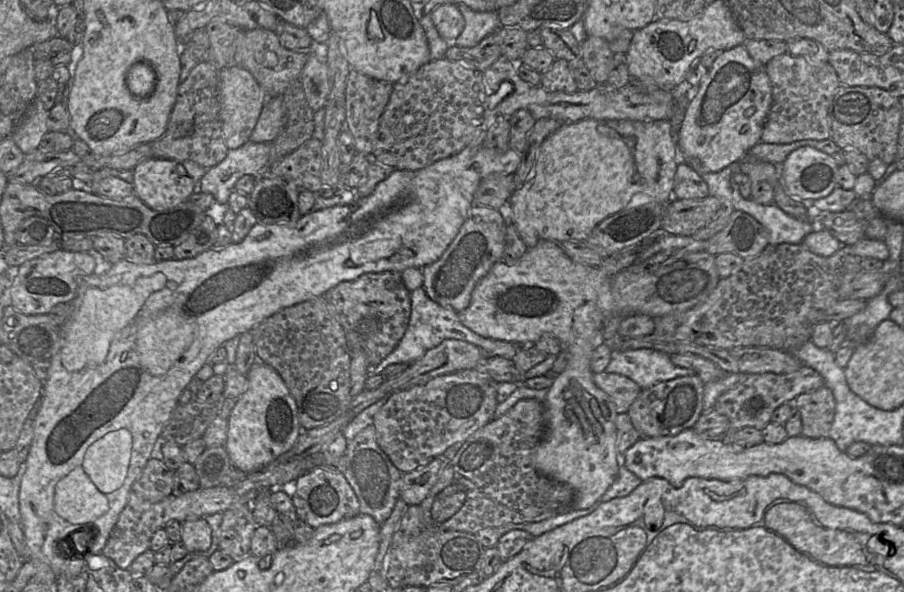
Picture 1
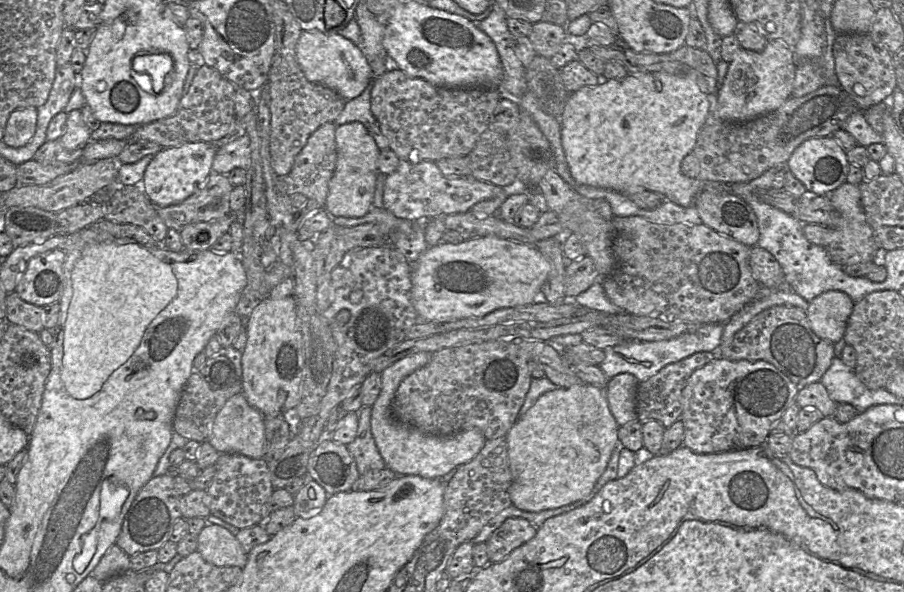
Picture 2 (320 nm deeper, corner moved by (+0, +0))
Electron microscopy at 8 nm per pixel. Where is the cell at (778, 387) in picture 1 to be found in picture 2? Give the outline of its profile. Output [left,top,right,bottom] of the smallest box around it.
[680,355,799,454]

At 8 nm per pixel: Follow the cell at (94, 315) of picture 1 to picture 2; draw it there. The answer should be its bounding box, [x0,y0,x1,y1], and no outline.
[61,242,178,400]

